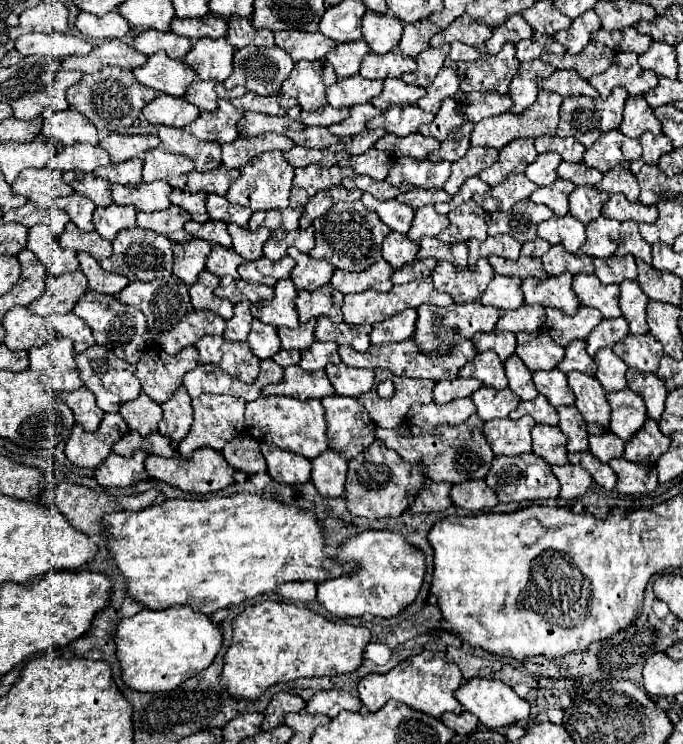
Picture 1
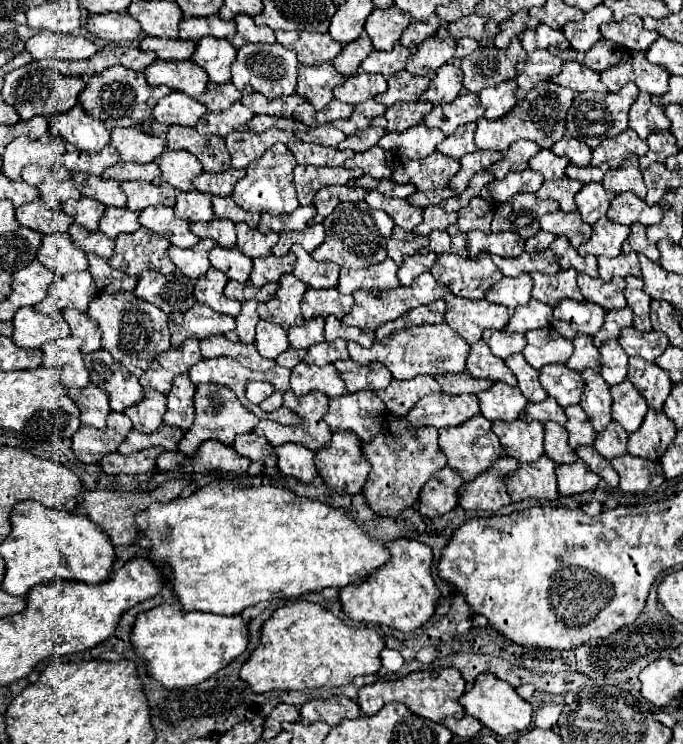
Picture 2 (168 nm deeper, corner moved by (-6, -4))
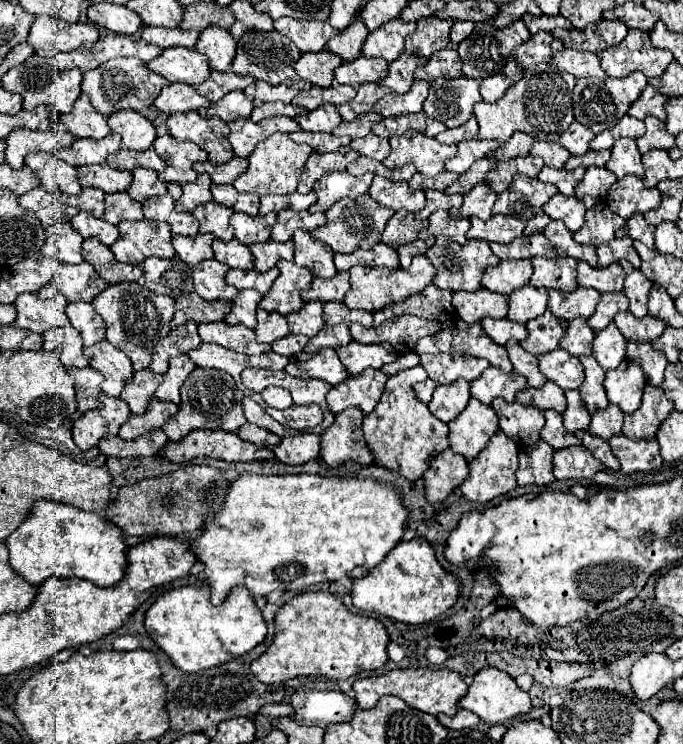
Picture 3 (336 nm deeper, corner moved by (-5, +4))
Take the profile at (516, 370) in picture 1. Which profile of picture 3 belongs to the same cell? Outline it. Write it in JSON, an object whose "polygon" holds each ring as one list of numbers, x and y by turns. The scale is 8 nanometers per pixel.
{"polygon":[[509,340,505,346,507,346,509,358,513,362,513,372,515,374,523,374,527,378,529,386,541,388,547,382,547,378,539,372,539,360,537,360,537,356,531,356,529,352,525,352,519,346,519,342,515,342,515,340]]}

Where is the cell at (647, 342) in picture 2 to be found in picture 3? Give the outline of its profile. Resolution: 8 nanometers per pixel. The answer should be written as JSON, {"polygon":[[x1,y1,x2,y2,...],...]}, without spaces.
{"polygon":[[619,312,615,314,615,324,621,330,621,334,631,342,651,342,665,330,663,320,651,314,635,318,631,316,631,312]]}

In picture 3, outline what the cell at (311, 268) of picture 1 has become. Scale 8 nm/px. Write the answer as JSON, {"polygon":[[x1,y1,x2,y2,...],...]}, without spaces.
{"polygon":[[297,230,293,234,293,242,295,242,295,264,309,268,313,276,319,278,331,278,337,274,333,264,333,250,327,248,327,244,311,238,311,234,305,230]]}

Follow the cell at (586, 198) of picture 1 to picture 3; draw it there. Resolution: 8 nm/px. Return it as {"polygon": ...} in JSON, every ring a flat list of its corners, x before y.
{"polygon":[[591,166,591,168,585,172,583,180,577,184,575,196,577,196,587,208,591,208,591,206,595,206,597,202,601,202,601,200,607,196,607,190,609,190,609,186,611,186,615,180,617,180,617,178,615,178,615,174,613,174,611,170]]}

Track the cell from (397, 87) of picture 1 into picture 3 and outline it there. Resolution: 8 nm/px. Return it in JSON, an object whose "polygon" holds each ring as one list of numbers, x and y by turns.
{"polygon":[[401,52,399,58,395,62,389,64,389,74,381,80,381,84,389,86,393,92,397,94,405,94,411,90,413,86,413,74,415,74,415,68,419,64,425,64,427,60,423,56,411,56,407,52]]}

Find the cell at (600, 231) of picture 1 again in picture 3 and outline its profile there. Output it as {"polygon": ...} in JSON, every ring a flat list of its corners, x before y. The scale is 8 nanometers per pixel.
{"polygon":[[597,204,595,208,589,208,585,214,585,224,573,234,575,242,581,244,605,244,615,238,615,228,623,226,623,218,619,218,615,212,607,208,607,204]]}

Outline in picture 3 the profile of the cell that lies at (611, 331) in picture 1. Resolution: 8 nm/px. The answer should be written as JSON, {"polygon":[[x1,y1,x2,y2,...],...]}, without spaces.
{"polygon":[[607,292,601,294,601,300,597,304,595,314,589,318,589,326,599,332,603,328,607,328,607,324,613,320,613,316,617,312,625,312,629,308,629,300,623,292]]}

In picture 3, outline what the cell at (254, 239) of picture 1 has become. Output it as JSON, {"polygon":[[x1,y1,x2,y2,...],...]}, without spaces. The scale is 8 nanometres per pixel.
{"polygon":[[235,212,231,216,231,226,235,228,235,238,245,244,251,246,255,242,267,242,271,238,271,228,275,224,275,212,269,212,265,216,247,216,243,212]]}

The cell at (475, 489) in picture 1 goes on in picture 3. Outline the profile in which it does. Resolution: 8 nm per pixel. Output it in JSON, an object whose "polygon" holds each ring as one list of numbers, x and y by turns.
{"polygon":[[501,430,495,432,495,436,491,436,489,444,479,452,479,456,475,456,469,462,469,478,461,484,461,492,467,500,471,502,489,502,501,494,507,494,509,490,513,490,517,486,515,482,515,470,517,470,517,444,511,442]]}

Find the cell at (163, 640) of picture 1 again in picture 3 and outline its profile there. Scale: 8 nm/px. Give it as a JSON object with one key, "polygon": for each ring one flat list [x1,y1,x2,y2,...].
{"polygon":[[207,584,173,588,159,596,157,602,147,610,145,628,149,636,181,672,199,672,219,666,235,656,243,656,267,636,263,614,247,588,235,586,227,594,225,604,219,606,211,604,209,594,211,588,207,588]]}

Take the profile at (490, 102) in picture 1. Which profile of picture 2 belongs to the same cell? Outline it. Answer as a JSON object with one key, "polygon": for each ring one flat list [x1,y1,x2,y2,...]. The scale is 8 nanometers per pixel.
{"polygon":[[508,80,492,88,484,88,480,94,480,102,486,108,484,118,488,120,498,120,506,116,514,106,516,106,516,82]]}

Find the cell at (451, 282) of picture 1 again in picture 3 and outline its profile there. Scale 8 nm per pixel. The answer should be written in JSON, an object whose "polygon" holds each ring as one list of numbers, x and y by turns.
{"polygon":[[439,236,435,240,435,244,425,252,427,258,431,260,431,264,435,266,435,278,433,284,445,290,467,290,467,292,475,292,481,286,481,276,485,272,487,266,495,266,495,260,499,260,491,248,489,242,483,240,467,240,465,244,455,244,455,240]]}

